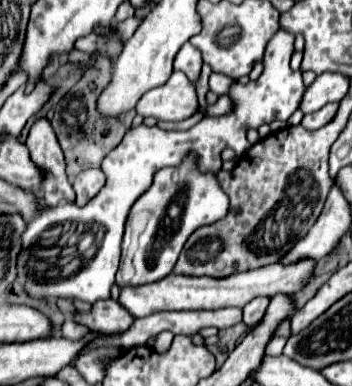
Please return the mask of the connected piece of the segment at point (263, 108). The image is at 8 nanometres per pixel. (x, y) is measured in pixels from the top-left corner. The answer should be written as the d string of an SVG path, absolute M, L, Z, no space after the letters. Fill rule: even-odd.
M280 28L266 46L262 76L246 86L236 82L230 88L230 98L234 98L236 108L228 116L202 118L196 126L184 132L168 132L158 126L148 128L144 124L130 128L124 140L104 158L101 169L106 183L90 204L84 208L78 208L76 204L46 208L28 224L22 236L22 252L18 256L18 276L26 278L24 288L28 294L34 298L78 298L90 304L94 300L110 298L110 288L120 262L126 216L138 196L150 188L154 172L166 166L178 166L188 150L198 152L198 168L218 172L222 168L220 152L226 146L236 150L238 156L248 152L248 128L258 128L272 120L288 120L298 110L306 90L302 74L294 74L290 70L292 52L294 34Z

